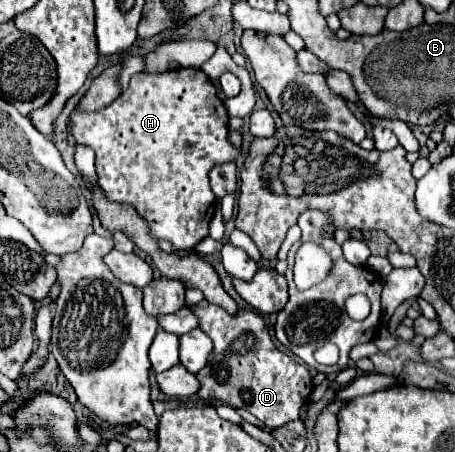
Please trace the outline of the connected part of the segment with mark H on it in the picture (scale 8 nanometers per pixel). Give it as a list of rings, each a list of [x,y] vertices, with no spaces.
[[[171,69],[159,75],[151,75],[151,73],[137,73],[131,77],[129,89],[125,93],[121,93],[109,107],[105,107],[103,111],[97,113],[89,113],[89,115],[75,115],[77,119],[73,119],[73,135],[77,139],[77,143],[87,145],[95,151],[95,165],[97,165],[97,173],[99,173],[99,185],[105,193],[105,197],[109,197],[109,201],[117,201],[117,203],[129,203],[137,209],[137,213],[141,217],[145,217],[145,223],[149,225],[149,233],[153,233],[155,239],[163,239],[169,241],[175,249],[183,249],[189,251],[193,249],[201,239],[207,237],[207,227],[209,221],[215,213],[215,195],[209,187],[209,177],[207,173],[217,165],[217,163],[229,163],[229,161],[237,161],[237,157],[241,155],[241,149],[233,147],[229,143],[227,137],[227,109],[223,105],[223,101],[217,97],[217,91],[211,83],[211,79],[201,71],[201,69]]]

